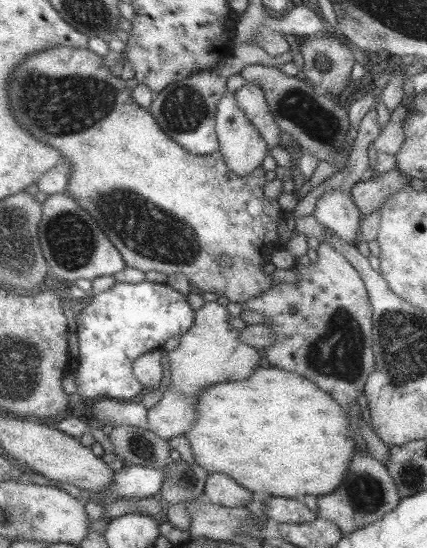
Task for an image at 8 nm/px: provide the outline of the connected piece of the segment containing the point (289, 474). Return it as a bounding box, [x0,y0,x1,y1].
[182,365,356,499]

